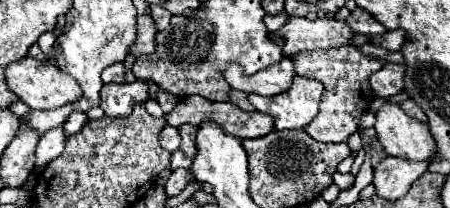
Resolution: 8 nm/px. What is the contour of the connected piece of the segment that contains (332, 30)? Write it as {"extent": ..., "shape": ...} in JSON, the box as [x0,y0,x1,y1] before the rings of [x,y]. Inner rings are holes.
{"extent":[272,17,354,57],"shape":[[[292,17],[280,31],[272,35],[284,39],[284,55],[290,57],[300,51],[348,45],[354,37],[354,31],[346,21],[338,21],[332,17],[318,17],[316,21]]]}

